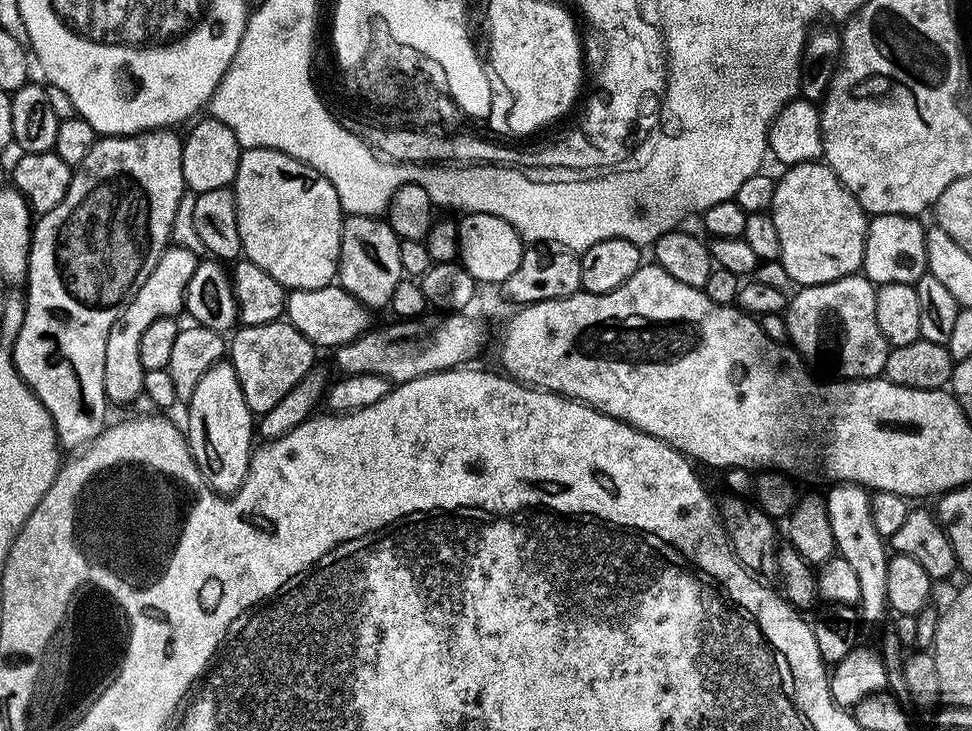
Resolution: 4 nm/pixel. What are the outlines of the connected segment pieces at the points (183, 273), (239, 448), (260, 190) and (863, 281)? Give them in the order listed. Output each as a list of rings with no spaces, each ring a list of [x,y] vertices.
[[[177,246],[165,248],[158,266],[150,270],[150,278],[138,286],[138,294],[124,307],[124,312],[114,322],[110,334],[106,338],[106,382],[104,389],[113,405],[128,404],[144,391],[144,367],[142,358],[138,358],[138,342],[142,342],[142,334],[146,334],[146,326],[150,322],[161,320],[167,316],[175,317],[184,306],[186,286],[190,282],[190,274],[194,274],[198,257],[188,249]]]
[[[221,362],[210,366],[206,374],[194,386],[194,394],[186,402],[188,408],[188,449],[196,459],[196,465],[204,476],[204,481],[212,491],[231,494],[242,486],[252,460],[254,443],[254,413],[246,406],[238,374],[234,374],[231,362]]]
[[[246,148],[240,154],[234,191],[243,255],[254,266],[262,266],[285,290],[318,290],[337,279],[346,213],[338,190],[318,170],[273,148]]]
[[[863,274],[843,276],[825,284],[803,285],[793,296],[791,293],[782,313],[788,331],[787,343],[813,369],[821,368],[824,372],[833,372],[833,377],[842,380],[871,380],[879,377],[886,366],[890,345],[878,326],[876,290],[877,285]]]

